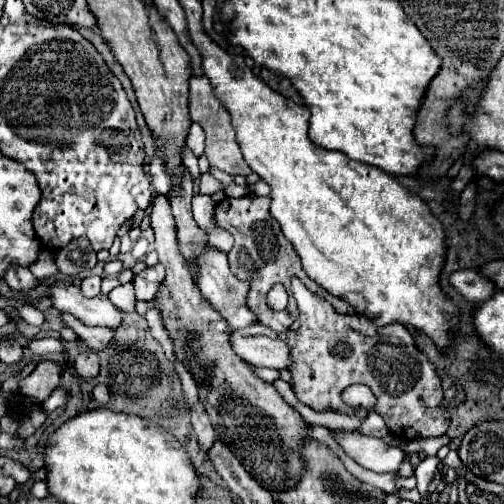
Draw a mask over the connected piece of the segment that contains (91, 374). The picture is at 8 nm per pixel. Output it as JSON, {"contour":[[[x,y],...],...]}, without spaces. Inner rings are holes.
{"contour":[[[83,350],[75,360],[75,370],[83,378],[95,378],[99,374],[99,356],[93,350]]]}

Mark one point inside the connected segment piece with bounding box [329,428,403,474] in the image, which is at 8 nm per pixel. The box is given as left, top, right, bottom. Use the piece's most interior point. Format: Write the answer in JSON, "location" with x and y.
{"location":[375,454]}

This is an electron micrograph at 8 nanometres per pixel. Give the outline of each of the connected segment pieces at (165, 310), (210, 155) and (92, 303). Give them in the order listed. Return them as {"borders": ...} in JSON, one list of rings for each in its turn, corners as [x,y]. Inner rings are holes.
{"borders":[[[[167,196],[155,198],[151,210],[151,228],[155,232],[155,250],[159,262],[167,268],[154,305],[161,312],[163,322],[173,338],[175,356],[195,378],[199,386],[199,398],[207,408],[217,438],[239,456],[247,472],[263,488],[277,496],[285,488],[295,486],[303,472],[297,446],[299,438],[307,436],[305,420],[281,398],[273,384],[257,378],[251,366],[233,352],[229,340],[231,326],[227,320],[223,320],[223,316],[219,316],[219,312],[215,312],[215,308],[211,308],[211,304],[207,304],[199,288],[195,288],[185,260],[179,254],[175,220]]],[[[191,76],[189,80],[189,86],[191,86],[191,96],[189,96],[189,114],[191,114],[191,120],[201,124],[205,134],[207,134],[207,146],[205,146],[205,156],[209,160],[211,166],[227,172],[227,174],[241,174],[241,176],[247,176],[251,174],[251,168],[249,164],[243,160],[241,156],[241,148],[235,140],[235,130],[231,126],[231,118],[227,114],[227,110],[221,106],[221,102],[215,98],[213,94],[213,88],[207,80],[207,76]]],[[[61,282],[51,288],[53,306],[61,312],[69,312],[77,316],[87,326],[107,326],[111,330],[119,328],[123,312],[111,304],[111,300],[103,294],[95,298],[83,296],[81,288],[71,282]]]]}

